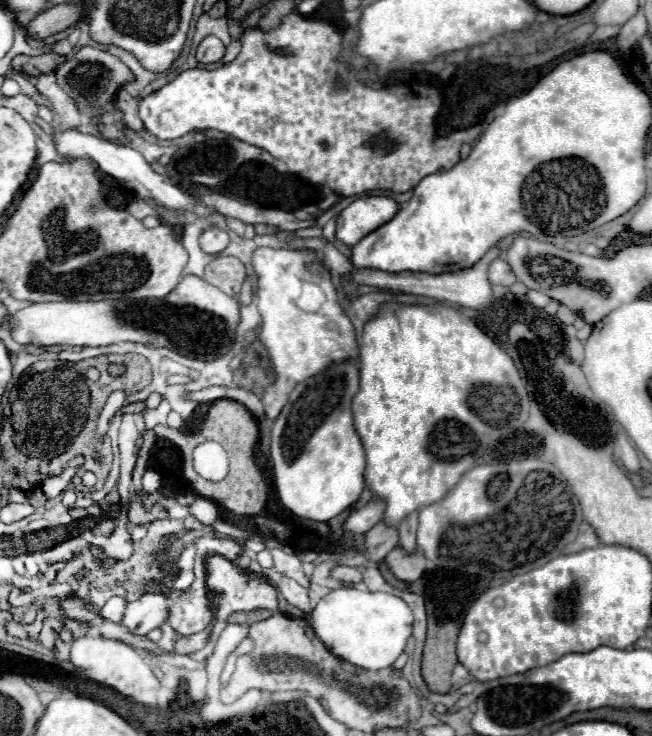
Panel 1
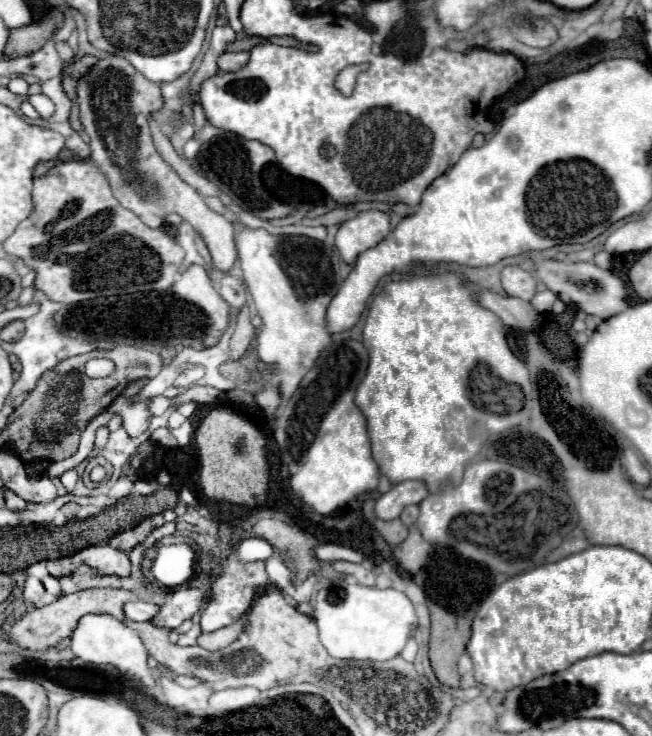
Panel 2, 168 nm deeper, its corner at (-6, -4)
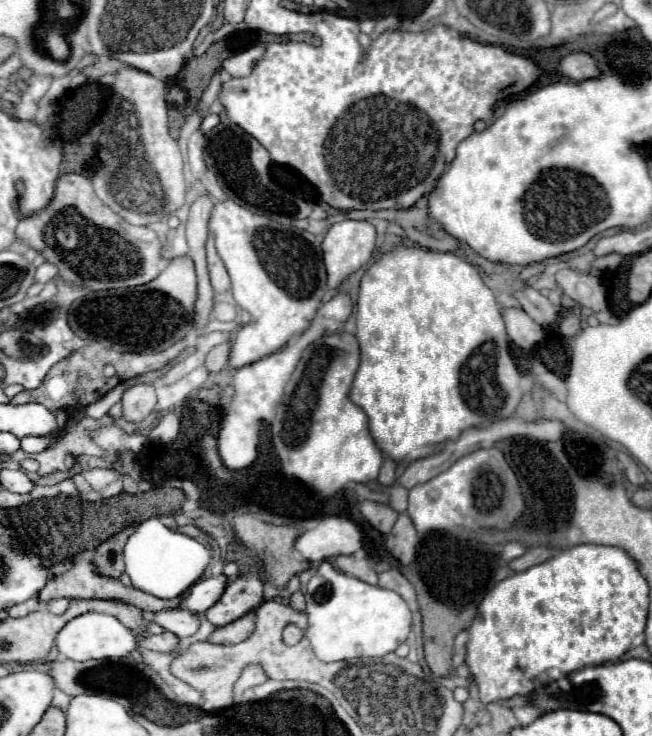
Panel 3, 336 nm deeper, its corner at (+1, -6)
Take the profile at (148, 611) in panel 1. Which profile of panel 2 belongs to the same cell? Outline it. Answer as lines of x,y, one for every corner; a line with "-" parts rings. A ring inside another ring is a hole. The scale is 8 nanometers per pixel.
192,586
176,588
172,594
172,600
160,608
160,612
152,620
152,624
168,628
168,630
178,628
184,620
188,620
200,612
206,596
208,596
208,592
202,588
192,588

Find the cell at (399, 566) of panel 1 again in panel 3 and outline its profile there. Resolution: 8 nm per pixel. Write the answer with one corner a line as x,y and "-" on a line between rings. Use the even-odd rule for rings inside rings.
401,514
399,520
395,522
391,534
387,536
385,546
403,566
407,566
415,560
417,544
419,544
419,536
415,532
415,526
413,526
411,518
407,514

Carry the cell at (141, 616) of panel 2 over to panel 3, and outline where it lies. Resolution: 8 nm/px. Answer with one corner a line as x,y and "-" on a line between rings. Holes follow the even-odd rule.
161,610
161,614
151,614
151,622
163,626
165,630
181,636
191,636
197,632
197,616
181,610

